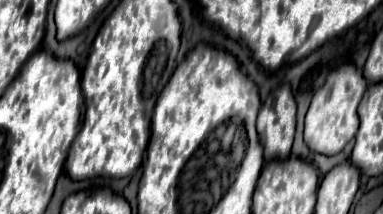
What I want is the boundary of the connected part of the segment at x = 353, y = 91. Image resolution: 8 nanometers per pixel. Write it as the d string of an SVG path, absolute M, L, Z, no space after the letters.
M346 63L340 69L332 71L326 77L326 83L320 91L314 93L310 109L306 113L306 129L304 141L314 153L322 155L336 155L340 153L348 141L354 139L358 131L358 103L366 91L366 81L362 81L362 71L354 69L354 65Z

